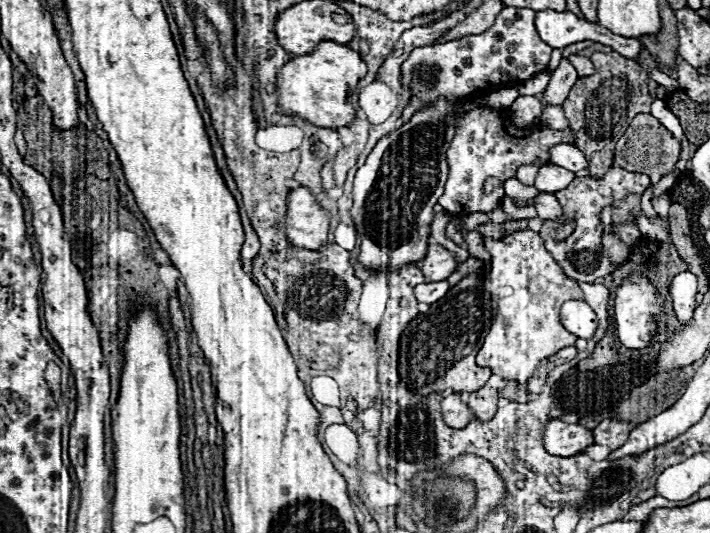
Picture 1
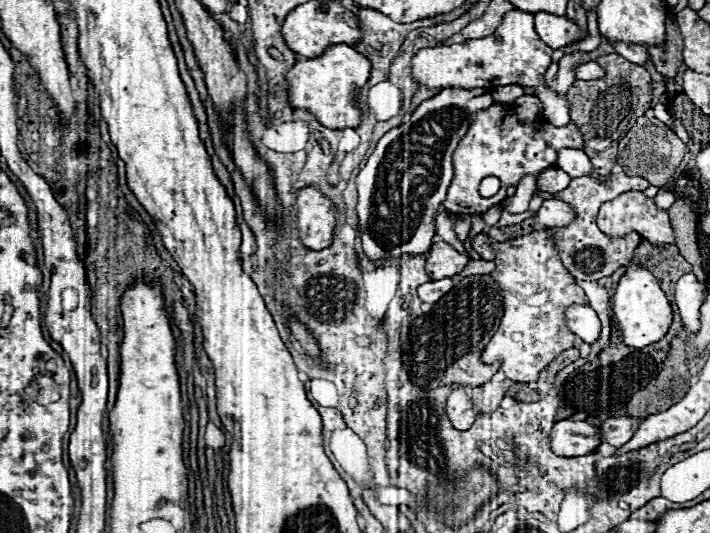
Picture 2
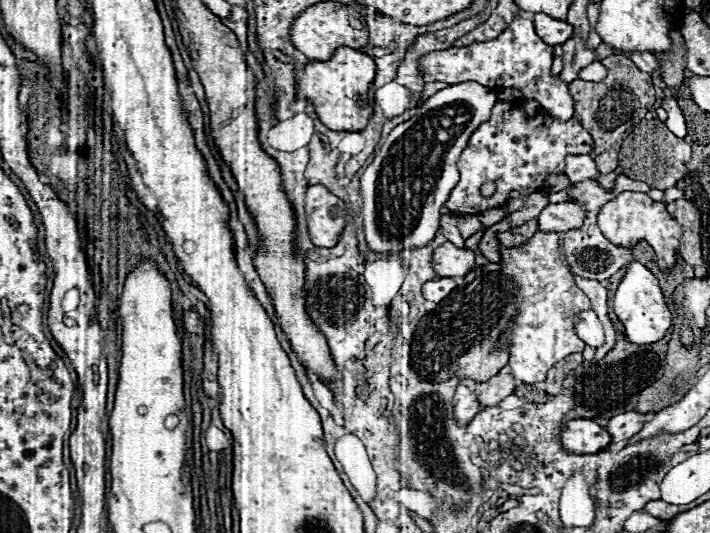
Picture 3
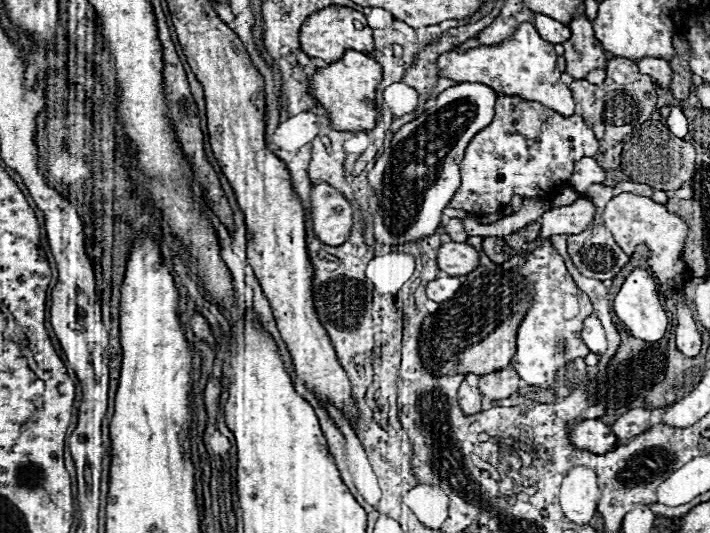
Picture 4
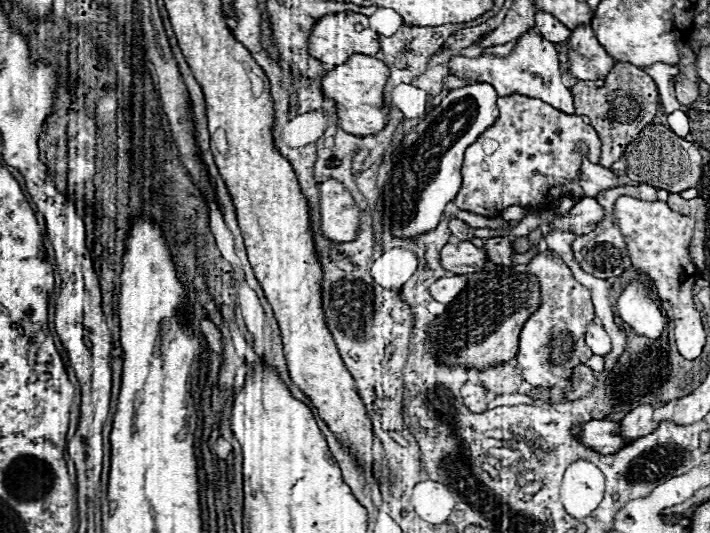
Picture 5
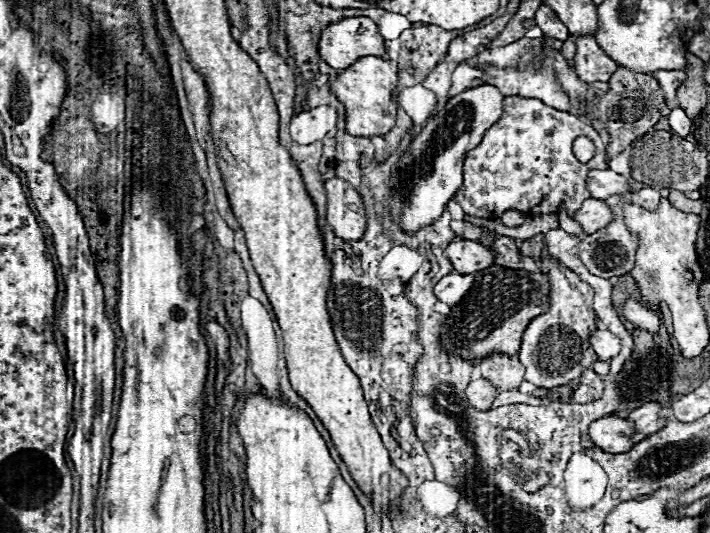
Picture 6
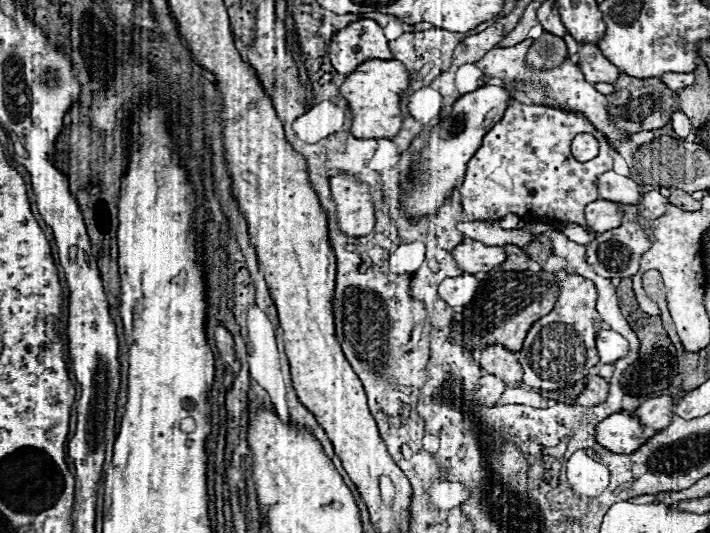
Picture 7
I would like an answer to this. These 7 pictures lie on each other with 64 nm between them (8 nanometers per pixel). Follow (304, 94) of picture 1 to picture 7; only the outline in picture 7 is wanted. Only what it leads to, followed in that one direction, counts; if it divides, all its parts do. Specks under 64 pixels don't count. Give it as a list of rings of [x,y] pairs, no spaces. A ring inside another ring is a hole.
[[[368,60],[356,68],[354,74],[346,76],[340,92],[348,100],[352,112],[350,134],[356,138],[394,138],[402,130],[402,96],[408,90],[410,76],[398,60]]]

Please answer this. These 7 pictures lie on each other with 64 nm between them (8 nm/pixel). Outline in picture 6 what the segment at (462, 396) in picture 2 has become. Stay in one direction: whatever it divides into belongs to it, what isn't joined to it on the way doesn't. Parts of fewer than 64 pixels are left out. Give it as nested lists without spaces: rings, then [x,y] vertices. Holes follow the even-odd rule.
[[[478,378],[474,382],[470,382],[466,396],[470,400],[470,404],[478,410],[488,410],[494,402],[494,398],[498,396],[498,388],[488,380],[488,378]]]

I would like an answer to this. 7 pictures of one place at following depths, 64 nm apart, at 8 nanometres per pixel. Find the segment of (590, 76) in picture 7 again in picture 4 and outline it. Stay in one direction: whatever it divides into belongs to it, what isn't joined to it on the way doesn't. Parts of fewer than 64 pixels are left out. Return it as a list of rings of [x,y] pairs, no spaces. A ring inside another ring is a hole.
[[[576,16],[570,22],[572,36],[564,42],[564,58],[566,58],[566,74],[574,80],[584,80],[588,72],[600,68],[606,70],[608,58],[604,56],[604,48],[594,38],[594,30],[588,18]]]

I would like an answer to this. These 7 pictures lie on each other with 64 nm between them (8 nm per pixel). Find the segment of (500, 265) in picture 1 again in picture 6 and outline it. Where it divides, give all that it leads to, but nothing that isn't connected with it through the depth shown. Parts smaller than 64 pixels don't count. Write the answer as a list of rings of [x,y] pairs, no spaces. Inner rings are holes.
[[[550,256],[538,260],[536,264],[538,268],[544,268],[544,266],[548,268],[552,304],[546,314],[536,316],[528,324],[522,336],[522,348],[518,356],[526,368],[524,380],[528,380],[530,384],[538,388],[550,390],[580,378],[582,372],[588,370],[592,362],[598,360],[598,356],[592,352],[592,346],[590,346],[590,336],[598,326],[596,326],[596,312],[592,308],[592,300],[594,300],[592,288],[588,288],[588,284],[584,284],[580,276],[576,276],[576,272],[568,270],[566,266],[562,266],[558,260]]]

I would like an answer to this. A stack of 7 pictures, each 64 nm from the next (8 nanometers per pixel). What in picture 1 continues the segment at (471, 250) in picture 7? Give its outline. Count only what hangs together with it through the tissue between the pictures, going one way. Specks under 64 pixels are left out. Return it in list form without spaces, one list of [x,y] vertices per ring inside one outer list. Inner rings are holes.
[[[430,244],[428,254],[420,262],[420,266],[422,266],[422,274],[436,282],[436,280],[446,280],[452,272],[456,272],[458,260],[442,244]]]

